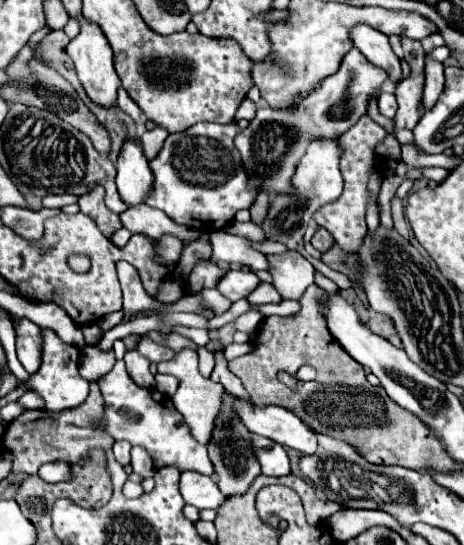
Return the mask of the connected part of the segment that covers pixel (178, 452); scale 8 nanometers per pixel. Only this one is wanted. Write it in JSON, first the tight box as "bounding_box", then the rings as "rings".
{"bounding_box":[98,361,214,475],"rings":[[[116,361],[114,369],[98,379],[98,385],[100,385],[102,397],[104,397],[104,415],[102,415],[102,419],[98,421],[98,427],[100,427],[102,431],[110,433],[110,437],[112,437],[114,441],[128,441],[132,447],[136,447],[136,445],[144,447],[144,449],[148,451],[148,455],[152,457],[156,469],[174,465],[174,467],[178,467],[180,471],[198,471],[198,473],[202,473],[202,475],[212,475],[212,473],[214,473],[214,465],[210,465],[210,457],[208,457],[206,447],[200,445],[200,443],[192,437],[190,427],[186,425],[184,417],[176,411],[172,399],[170,399],[168,395],[158,393],[156,389],[146,389],[146,387],[136,385],[136,383],[128,377],[126,367],[124,367],[124,361]]]}

